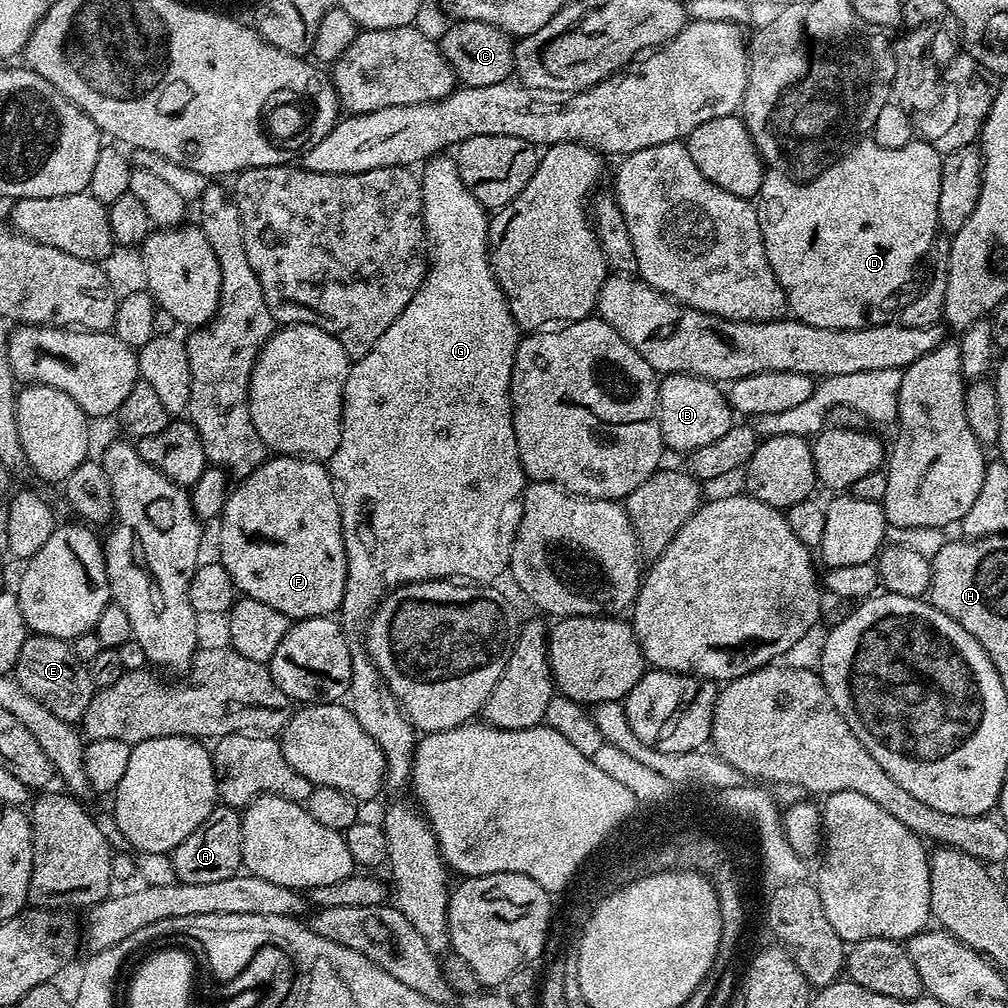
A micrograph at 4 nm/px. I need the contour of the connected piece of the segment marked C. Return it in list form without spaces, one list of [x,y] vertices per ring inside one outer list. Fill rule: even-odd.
[[[457,20],[449,25],[438,43],[446,62],[450,62],[452,73],[463,87],[494,86],[505,83],[513,75],[516,66],[513,37],[506,35],[501,28],[477,20]]]

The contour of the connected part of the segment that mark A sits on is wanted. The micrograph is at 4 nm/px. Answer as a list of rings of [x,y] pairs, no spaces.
[[[217,806],[210,810],[206,822],[186,838],[170,853],[172,870],[175,879],[182,884],[197,884],[198,882],[218,882],[221,878],[230,878],[241,871],[242,858],[242,822],[241,813],[227,806]]]

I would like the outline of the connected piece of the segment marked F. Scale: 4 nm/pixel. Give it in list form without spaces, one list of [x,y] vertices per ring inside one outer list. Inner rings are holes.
[[[276,454],[265,459],[263,464],[258,465],[255,470],[248,476],[243,477],[237,484],[240,485],[237,488],[235,485],[228,492],[228,501],[224,503],[224,508],[218,517],[218,525],[220,524],[220,556],[218,556],[218,563],[226,570],[226,574],[230,574],[237,593],[250,600],[266,602],[266,606],[274,606],[274,610],[286,614],[289,621],[292,622],[314,618],[315,616],[332,616],[339,609],[344,597],[348,563],[346,562],[346,550],[344,549],[344,527],[340,517],[338,498],[336,497],[337,487],[332,483],[332,475],[328,472],[327,467],[319,460]]]

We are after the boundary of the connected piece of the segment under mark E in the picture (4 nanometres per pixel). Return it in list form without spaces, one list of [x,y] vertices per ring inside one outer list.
[[[30,634],[26,642],[22,642],[22,654],[18,654],[18,662],[14,669],[14,678],[30,694],[30,698],[38,698],[50,714],[62,718],[66,722],[76,724],[83,721],[86,706],[92,701],[93,687],[87,667],[74,658],[71,643],[67,640],[37,636]]]

